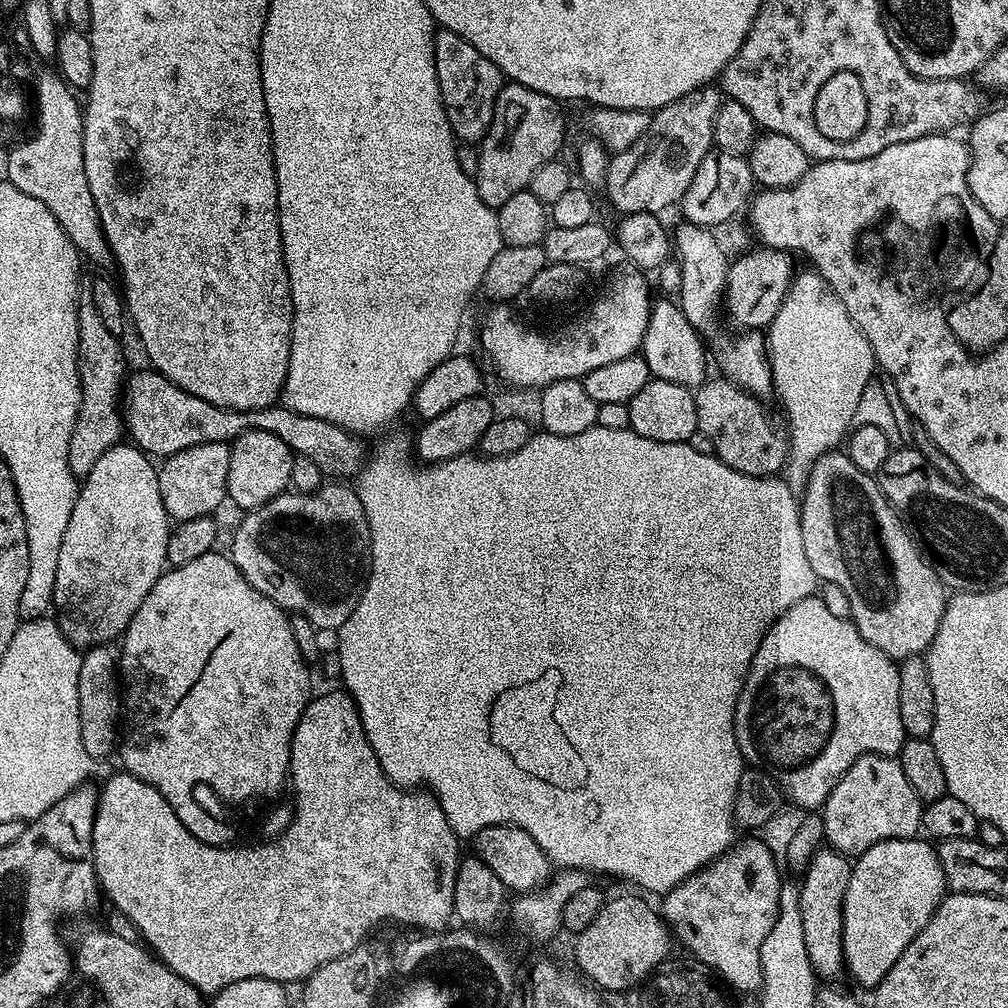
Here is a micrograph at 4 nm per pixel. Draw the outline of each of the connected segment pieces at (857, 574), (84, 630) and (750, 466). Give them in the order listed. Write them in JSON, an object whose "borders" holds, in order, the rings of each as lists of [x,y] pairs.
{"borders":[[[[833,450],[827,452],[814,466],[807,490],[803,494],[800,507],[800,525],[802,526],[802,546],[806,546],[806,559],[810,562],[814,574],[824,584],[834,583],[846,592],[846,597],[850,600],[850,610],[852,611],[850,619],[862,634],[862,638],[866,638],[866,642],[870,642],[870,646],[874,646],[879,652],[886,653],[894,662],[908,660],[911,656],[918,655],[919,652],[920,655],[927,653],[928,648],[938,634],[938,626],[942,622],[942,614],[946,603],[946,589],[944,583],[938,578],[938,574],[920,555],[919,548],[917,548],[910,538],[910,534],[904,528],[904,521],[888,505],[888,499],[880,493],[877,477],[873,473],[858,470],[858,466],[854,466],[854,462],[850,462],[850,458],[843,451]]],[[[121,442],[115,444],[110,450],[106,450],[106,454],[102,454],[102,458],[98,458],[98,462],[94,462],[94,470],[90,470],[90,474],[83,477],[82,483],[79,485],[74,510],[70,510],[70,523],[66,526],[66,534],[62,537],[62,546],[58,550],[58,575],[54,577],[52,602],[57,609],[60,607],[61,616],[58,616],[58,623],[60,629],[64,632],[64,637],[81,650],[87,650],[93,646],[107,645],[112,642],[108,640],[114,639],[115,636],[116,639],[123,637],[124,631],[130,626],[130,618],[134,618],[138,606],[142,606],[146,594],[150,594],[154,582],[158,582],[158,578],[166,570],[168,564],[166,546],[168,545],[170,531],[170,517],[166,506],[162,502],[162,494],[158,486],[159,477],[157,465],[145,453],[141,452],[131,442]]],[[[705,379],[695,389],[696,427],[710,442],[714,442],[716,457],[726,466],[738,470],[747,476],[776,476],[788,463],[788,437],[783,431],[776,429],[770,413],[764,409],[759,395],[739,388],[733,380]]]]}

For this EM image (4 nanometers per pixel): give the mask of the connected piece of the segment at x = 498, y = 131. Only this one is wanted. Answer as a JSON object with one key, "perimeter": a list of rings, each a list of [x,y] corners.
{"perimeter":[[[508,82],[500,89],[494,106],[494,118],[484,139],[478,144],[480,157],[474,177],[478,194],[482,194],[482,202],[486,202],[486,206],[500,209],[507,200],[514,198],[514,194],[527,189],[530,178],[534,178],[534,170],[538,170],[538,166],[561,155],[560,147],[564,144],[564,116],[560,113],[560,108],[561,105],[552,96],[542,94],[538,90],[530,90],[521,84]]]}

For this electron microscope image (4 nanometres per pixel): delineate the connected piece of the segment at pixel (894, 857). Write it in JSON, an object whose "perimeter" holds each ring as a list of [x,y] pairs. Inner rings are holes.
{"perimeter":[[[927,839],[883,840],[870,850],[855,857],[852,864],[850,882],[846,886],[844,899],[844,925],[842,926],[842,942],[844,943],[844,962],[849,972],[862,987],[875,989],[876,985],[890,974],[890,966],[898,962],[902,950],[914,942],[914,938],[930,922],[934,910],[943,902],[946,895],[944,871],[935,847]]]}

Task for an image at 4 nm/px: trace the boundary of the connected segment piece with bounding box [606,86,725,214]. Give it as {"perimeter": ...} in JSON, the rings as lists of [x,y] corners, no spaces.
{"perimeter":[[[716,86],[690,90],[664,108],[655,109],[650,126],[630,150],[615,153],[608,161],[608,196],[620,214],[629,212],[663,213],[663,208],[683,201],[702,158],[714,148],[714,126],[725,97]]]}

